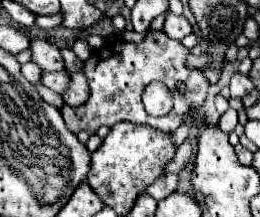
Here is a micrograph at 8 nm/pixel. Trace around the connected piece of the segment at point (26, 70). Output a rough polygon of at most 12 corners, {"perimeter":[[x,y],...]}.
{"perimeter":[[33,62],[21,66],[24,77],[41,84],[41,69]]}

